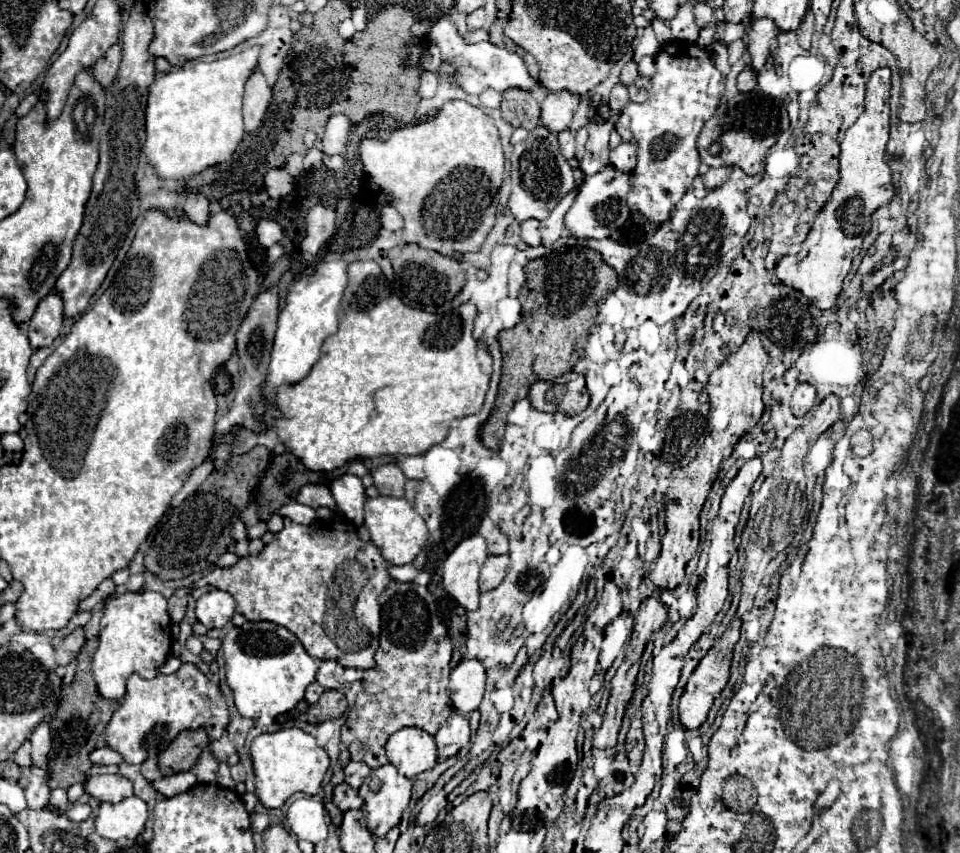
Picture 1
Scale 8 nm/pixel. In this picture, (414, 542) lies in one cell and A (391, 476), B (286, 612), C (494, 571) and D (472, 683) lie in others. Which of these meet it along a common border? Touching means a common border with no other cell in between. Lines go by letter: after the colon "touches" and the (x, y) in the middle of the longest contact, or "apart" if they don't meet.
A: touches (391, 495)
B: touches (380, 552)
C: apart
D: apart

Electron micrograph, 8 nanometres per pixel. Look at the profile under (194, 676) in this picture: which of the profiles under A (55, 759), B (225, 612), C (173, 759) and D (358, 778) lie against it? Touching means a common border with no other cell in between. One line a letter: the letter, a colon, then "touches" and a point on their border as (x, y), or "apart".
A: touches (107, 723)
B: apart
C: touches (183, 731)
D: apart

